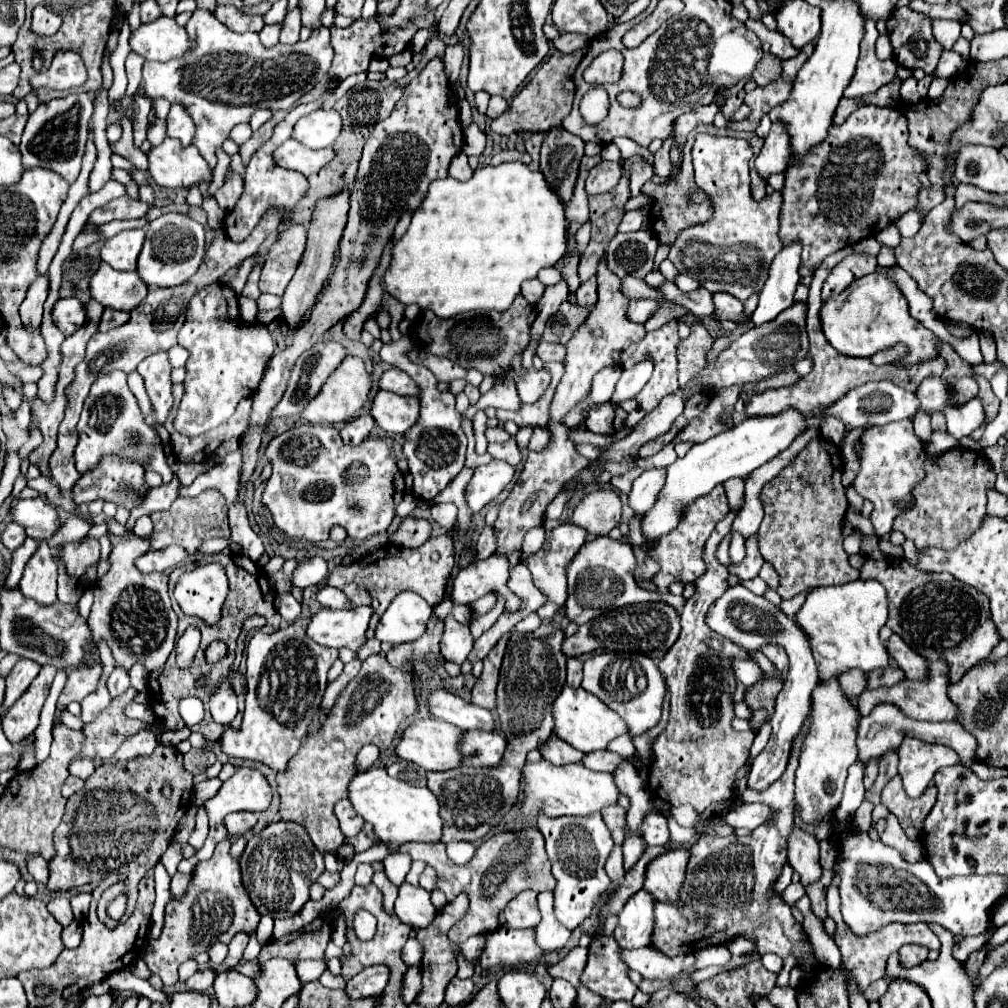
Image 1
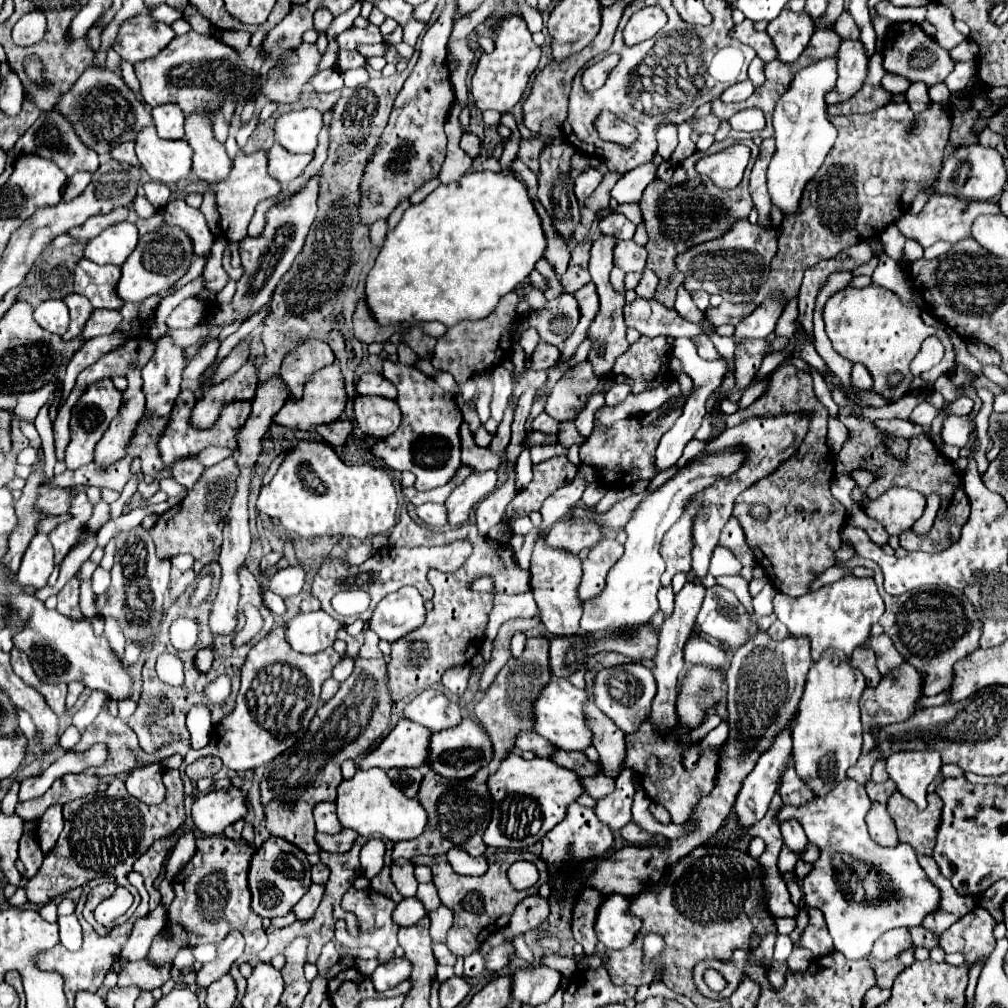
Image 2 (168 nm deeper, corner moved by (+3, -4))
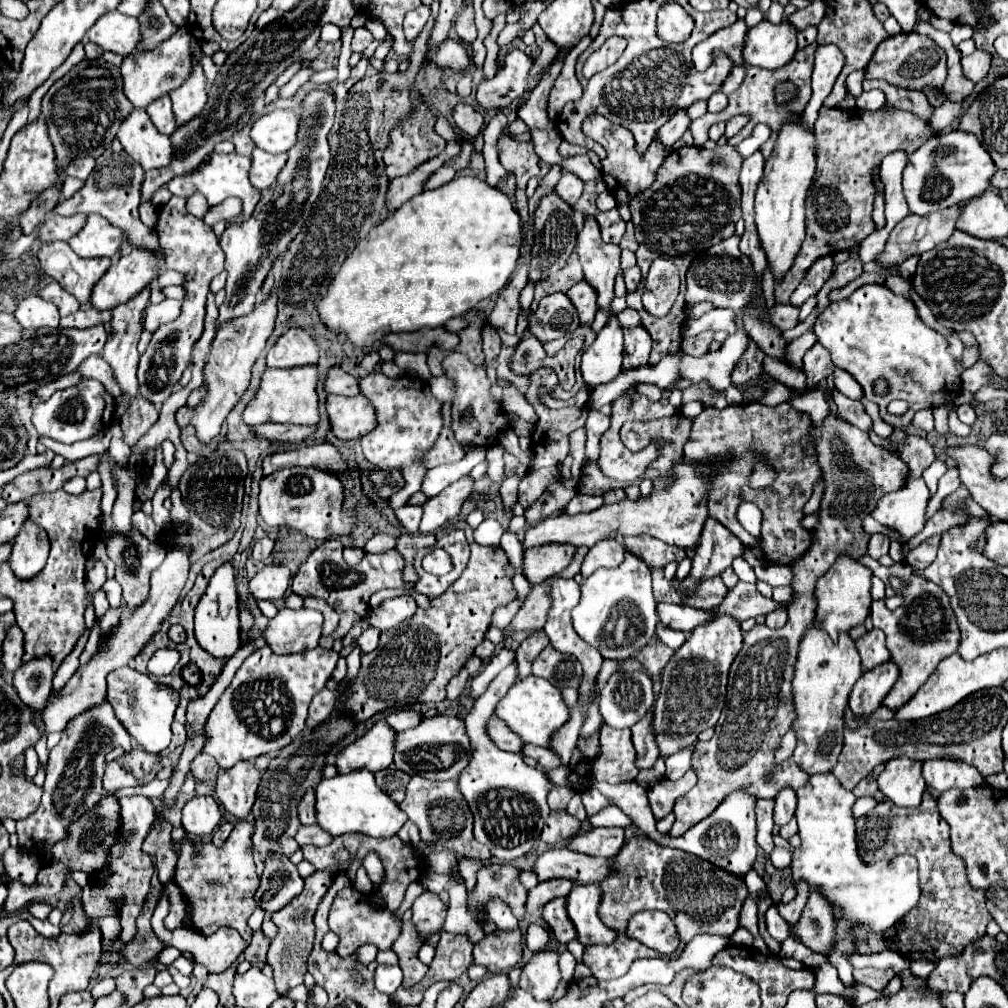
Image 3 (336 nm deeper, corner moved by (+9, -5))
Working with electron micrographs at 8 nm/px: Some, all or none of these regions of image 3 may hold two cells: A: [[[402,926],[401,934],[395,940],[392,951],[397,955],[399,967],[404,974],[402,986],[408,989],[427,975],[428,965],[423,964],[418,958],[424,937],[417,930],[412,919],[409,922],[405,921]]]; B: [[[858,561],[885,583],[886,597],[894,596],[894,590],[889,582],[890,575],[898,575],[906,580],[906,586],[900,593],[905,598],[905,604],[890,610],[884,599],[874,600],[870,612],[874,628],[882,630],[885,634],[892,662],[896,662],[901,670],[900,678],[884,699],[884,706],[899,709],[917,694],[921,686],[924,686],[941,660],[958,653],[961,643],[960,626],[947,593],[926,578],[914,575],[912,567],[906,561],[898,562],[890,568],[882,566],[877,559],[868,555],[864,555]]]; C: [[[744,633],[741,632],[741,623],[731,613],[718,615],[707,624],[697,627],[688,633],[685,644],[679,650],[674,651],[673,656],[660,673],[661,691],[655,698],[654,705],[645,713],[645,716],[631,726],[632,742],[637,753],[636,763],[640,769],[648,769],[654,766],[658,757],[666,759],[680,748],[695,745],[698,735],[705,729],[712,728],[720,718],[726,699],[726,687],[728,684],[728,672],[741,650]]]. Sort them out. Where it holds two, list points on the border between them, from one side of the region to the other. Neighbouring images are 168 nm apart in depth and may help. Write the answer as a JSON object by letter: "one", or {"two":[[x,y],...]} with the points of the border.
{"A":"one","B":"one","C":{"two":[[654,705],[652,726],[655,731],[656,744],[659,747],[660,756]]}}

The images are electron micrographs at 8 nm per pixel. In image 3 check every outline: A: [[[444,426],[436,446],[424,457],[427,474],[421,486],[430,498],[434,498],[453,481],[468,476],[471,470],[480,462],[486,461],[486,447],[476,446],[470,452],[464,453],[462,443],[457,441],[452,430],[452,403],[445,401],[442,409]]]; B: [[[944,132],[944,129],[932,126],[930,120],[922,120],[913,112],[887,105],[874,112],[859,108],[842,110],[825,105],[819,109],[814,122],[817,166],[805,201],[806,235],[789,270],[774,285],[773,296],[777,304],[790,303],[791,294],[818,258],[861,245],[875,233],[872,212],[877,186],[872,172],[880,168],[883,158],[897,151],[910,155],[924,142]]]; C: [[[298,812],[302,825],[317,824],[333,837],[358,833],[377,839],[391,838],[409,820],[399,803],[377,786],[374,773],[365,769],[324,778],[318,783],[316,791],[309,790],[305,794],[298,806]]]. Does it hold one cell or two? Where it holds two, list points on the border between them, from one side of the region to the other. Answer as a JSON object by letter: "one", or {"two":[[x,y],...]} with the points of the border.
{"A":{"two":[[464,453],[458,461],[441,463],[429,468]]},"B":"one","C":{"two":[[315,791],[314,805],[317,823]]}}

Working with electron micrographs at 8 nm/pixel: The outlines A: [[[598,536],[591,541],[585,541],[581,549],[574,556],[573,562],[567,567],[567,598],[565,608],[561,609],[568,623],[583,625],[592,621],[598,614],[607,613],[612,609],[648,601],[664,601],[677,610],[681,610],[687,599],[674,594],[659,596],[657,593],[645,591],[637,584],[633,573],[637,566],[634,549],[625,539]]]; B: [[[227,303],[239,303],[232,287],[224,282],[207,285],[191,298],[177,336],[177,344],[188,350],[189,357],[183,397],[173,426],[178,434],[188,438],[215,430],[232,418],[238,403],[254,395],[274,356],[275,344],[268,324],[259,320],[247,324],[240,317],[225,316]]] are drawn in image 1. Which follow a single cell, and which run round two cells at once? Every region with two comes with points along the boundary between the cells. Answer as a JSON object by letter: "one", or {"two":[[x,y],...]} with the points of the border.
{"A":"one","B":"one"}

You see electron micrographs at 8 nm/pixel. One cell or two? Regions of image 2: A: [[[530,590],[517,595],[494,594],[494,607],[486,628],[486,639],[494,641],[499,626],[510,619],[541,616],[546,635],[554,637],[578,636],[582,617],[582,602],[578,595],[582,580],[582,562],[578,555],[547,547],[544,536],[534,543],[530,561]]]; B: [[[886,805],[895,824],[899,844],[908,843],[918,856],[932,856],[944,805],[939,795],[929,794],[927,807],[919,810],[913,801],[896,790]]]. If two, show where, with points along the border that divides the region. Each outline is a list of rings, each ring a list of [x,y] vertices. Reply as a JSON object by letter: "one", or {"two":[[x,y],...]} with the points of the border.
{"A":{"two":[[530,590],[534,603],[540,615]]},"B":"one"}

